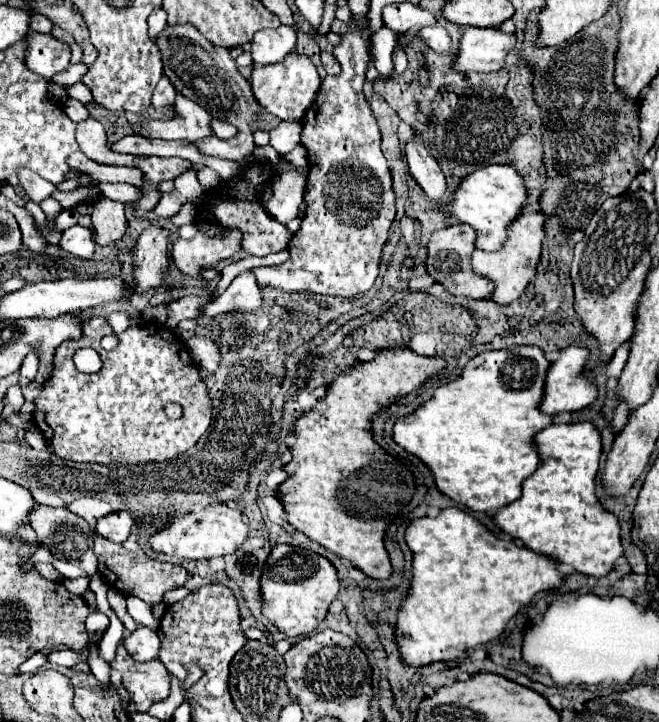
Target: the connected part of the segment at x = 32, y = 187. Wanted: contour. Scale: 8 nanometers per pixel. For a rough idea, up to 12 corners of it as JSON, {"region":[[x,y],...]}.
{"region":[[20,169],[18,181],[34,203],[50,197],[56,185]]}

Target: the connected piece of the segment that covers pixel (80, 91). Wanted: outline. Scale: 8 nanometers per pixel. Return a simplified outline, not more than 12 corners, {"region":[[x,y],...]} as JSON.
{"region":[[84,83],[66,87],[68,97],[84,105],[94,101],[90,89]]}

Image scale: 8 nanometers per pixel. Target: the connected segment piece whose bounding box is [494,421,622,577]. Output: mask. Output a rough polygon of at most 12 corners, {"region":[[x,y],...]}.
{"region":[[588,421],[536,433],[540,465],[494,515],[534,553],[604,577],[620,525],[594,495]]}

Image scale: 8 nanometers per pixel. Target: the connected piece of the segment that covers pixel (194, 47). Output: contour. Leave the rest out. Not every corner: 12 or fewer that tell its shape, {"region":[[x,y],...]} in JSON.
{"region":[[194,25],[156,35],[178,93],[238,127],[196,142],[242,161],[256,147],[258,103],[230,51]]}

